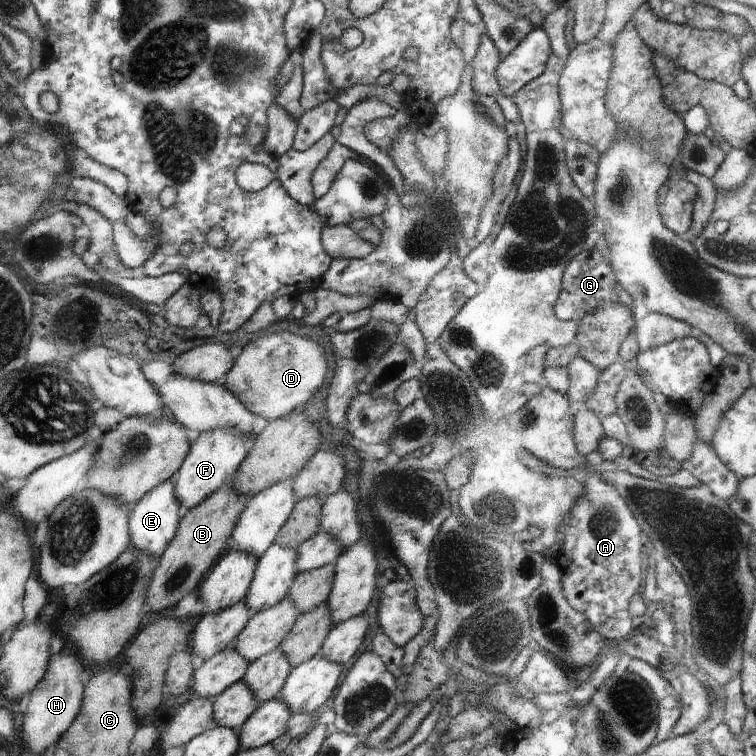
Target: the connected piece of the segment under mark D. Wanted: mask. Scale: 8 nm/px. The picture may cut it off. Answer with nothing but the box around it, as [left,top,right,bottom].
[228,332,326,421]

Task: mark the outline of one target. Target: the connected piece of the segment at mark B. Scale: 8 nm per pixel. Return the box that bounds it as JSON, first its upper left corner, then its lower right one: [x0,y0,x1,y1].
[148,484,248,612]

